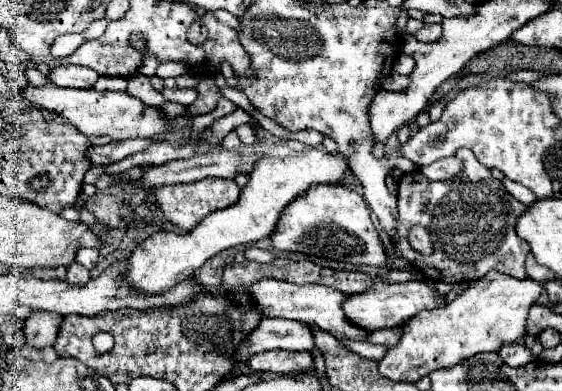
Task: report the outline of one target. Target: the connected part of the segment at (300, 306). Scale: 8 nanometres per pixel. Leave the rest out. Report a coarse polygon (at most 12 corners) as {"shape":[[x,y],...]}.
{"shape":[[252,284],[268,318],[308,322],[338,340],[366,342],[346,318],[348,296],[322,284]]}

